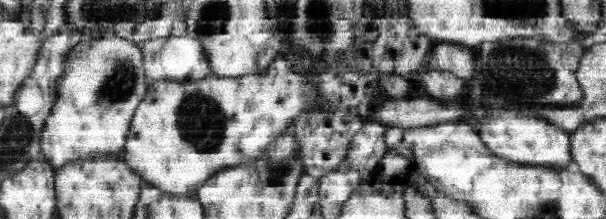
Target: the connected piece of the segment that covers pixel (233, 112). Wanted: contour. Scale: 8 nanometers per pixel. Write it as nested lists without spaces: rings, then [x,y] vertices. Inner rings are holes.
[[[279,55],[271,62],[267,71],[263,71],[263,73],[259,74],[247,73],[239,77],[220,77],[210,73],[193,82],[179,81],[178,79],[155,79],[155,81],[151,81],[151,83],[148,84],[145,97],[143,97],[137,109],[135,109],[135,113],[133,113],[129,133],[127,133],[122,148],[121,158],[127,162],[135,172],[141,174],[143,180],[151,182],[153,186],[157,186],[157,188],[161,188],[163,191],[171,192],[171,194],[193,194],[209,176],[220,171],[221,167],[227,168],[228,166],[235,166],[250,161],[251,157],[249,157],[245,151],[241,151],[241,139],[245,139],[247,135],[251,137],[251,133],[255,131],[255,125],[257,125],[259,119],[263,119],[263,121],[267,123],[267,127],[269,127],[269,123],[271,123],[271,125],[275,123],[275,125],[277,125],[277,133],[279,133],[279,129],[283,129],[283,127],[287,127],[289,123],[292,123],[293,117],[295,117],[297,113],[301,113],[301,111],[305,111],[307,107],[313,105],[311,100],[307,100],[307,95],[309,95],[309,93],[311,93],[311,90],[309,90],[309,83],[305,82],[304,75],[291,69],[291,63]]]

